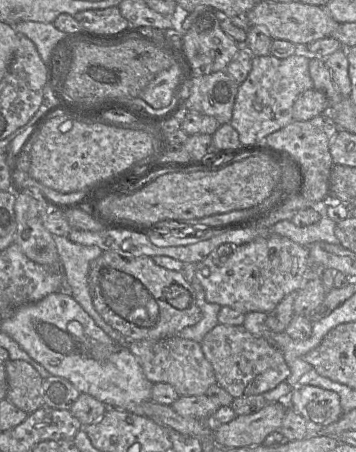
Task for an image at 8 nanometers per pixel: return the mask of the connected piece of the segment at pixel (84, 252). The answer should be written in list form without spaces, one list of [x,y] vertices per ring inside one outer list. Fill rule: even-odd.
[[[57,235],[53,238],[65,272],[65,284],[71,290],[73,298],[110,338],[128,346],[132,341],[127,340],[102,318],[95,309],[90,295],[88,284],[90,264],[103,253],[103,250],[98,246],[85,246],[72,242],[68,237]]]

